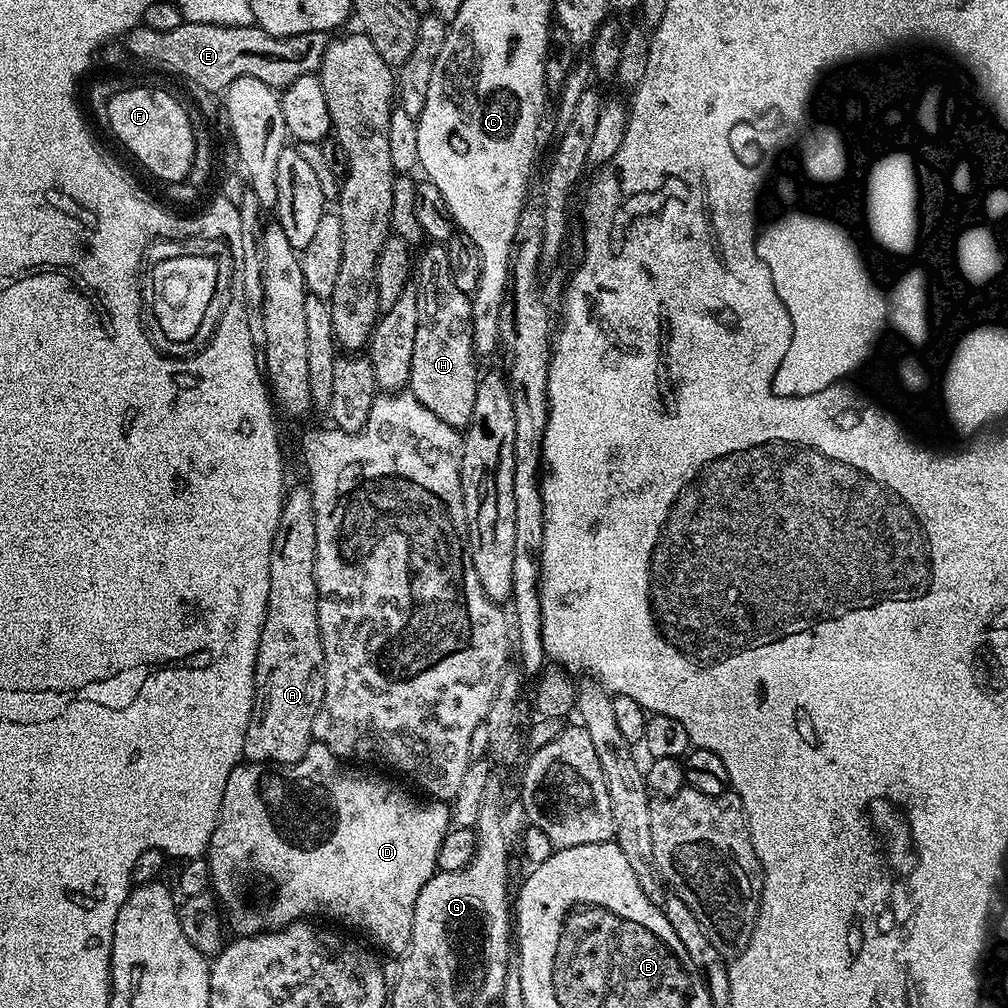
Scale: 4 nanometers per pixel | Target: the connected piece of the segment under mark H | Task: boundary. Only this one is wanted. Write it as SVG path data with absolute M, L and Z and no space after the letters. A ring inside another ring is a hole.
M432 242L427 246L429 248L418 256L418 324L407 387L414 398L430 410L430 414L442 418L446 426L463 430L470 422L470 414L474 414L478 383L478 357L472 337L472 302L469 293L454 286L445 245Z

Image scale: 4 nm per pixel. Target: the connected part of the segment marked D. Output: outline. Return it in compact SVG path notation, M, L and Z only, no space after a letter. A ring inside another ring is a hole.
M313 742L308 745L304 757L293 764L268 766L262 770L261 765L241 762L230 770L230 778L226 778L226 790L222 794L222 806L216 829L208 843L206 859L208 872L212 875L211 891L217 901L223 902L222 916L226 921L227 931L233 937L257 936L258 933L265 931L264 904L268 904L273 918L280 920L276 922L296 922L301 918L316 918L316 915L321 912L332 920L341 920L352 928L361 928L374 943L381 944L388 952L403 954L408 951L414 922L414 905L418 902L418 894L422 886L426 886L428 879L435 876L438 871L436 859L438 850L442 846L442 838L446 838L450 827L450 808L443 800L421 798L419 795L411 796L402 785L395 784L384 776L371 776L368 772L359 772L356 768L359 767L335 756L325 744ZM248 892L252 895L252 900L244 900Z

